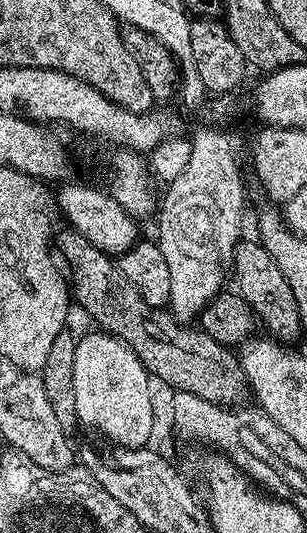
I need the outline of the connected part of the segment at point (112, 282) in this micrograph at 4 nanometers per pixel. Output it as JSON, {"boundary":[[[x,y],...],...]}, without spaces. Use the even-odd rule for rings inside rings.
{"boundary":[[[63,228],[60,234],[58,231],[57,242],[58,238],[58,257],[67,258],[71,265],[69,286],[74,301],[76,298],[83,305],[100,331],[109,331],[133,348],[152,379],[160,378],[172,391],[193,392],[201,400],[228,408],[238,407],[242,403],[239,401],[248,397],[247,377],[234,349],[223,346],[194,325],[178,322],[164,307],[145,304],[145,296],[125,280],[116,259],[91,246],[77,231]]]}

